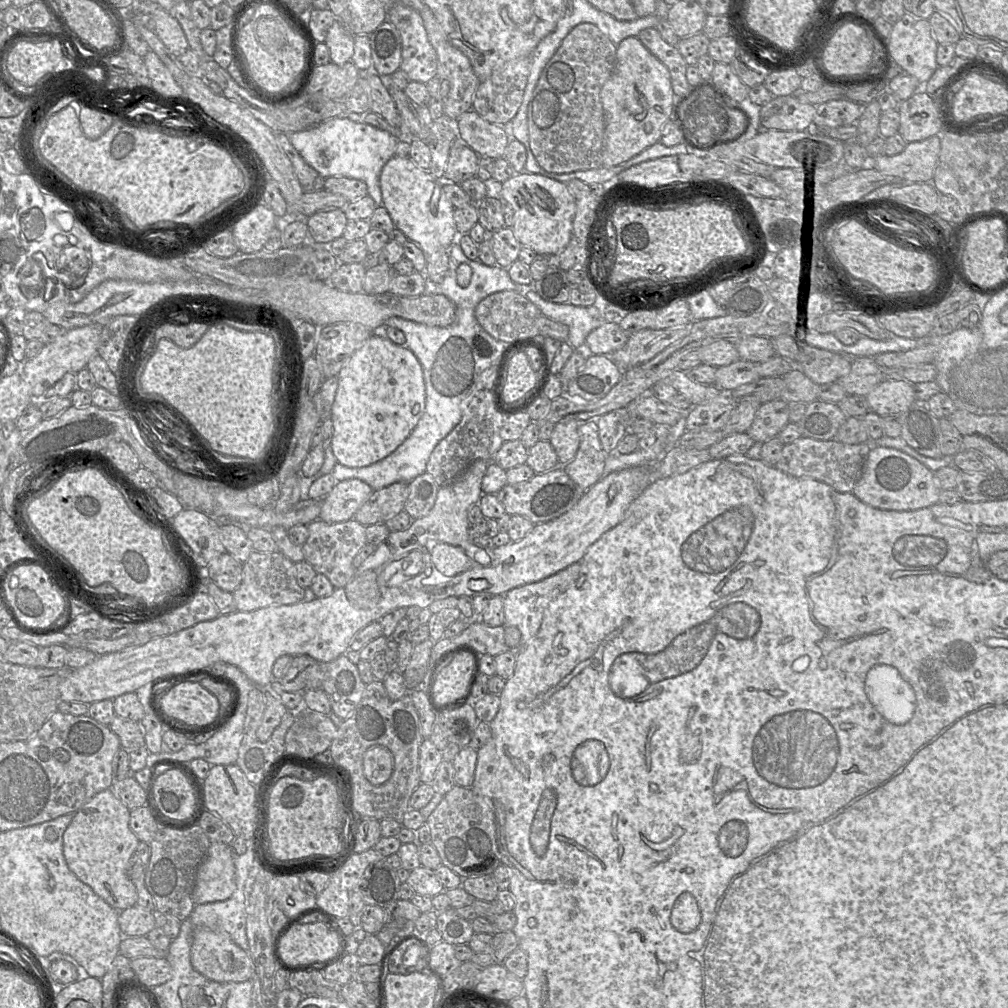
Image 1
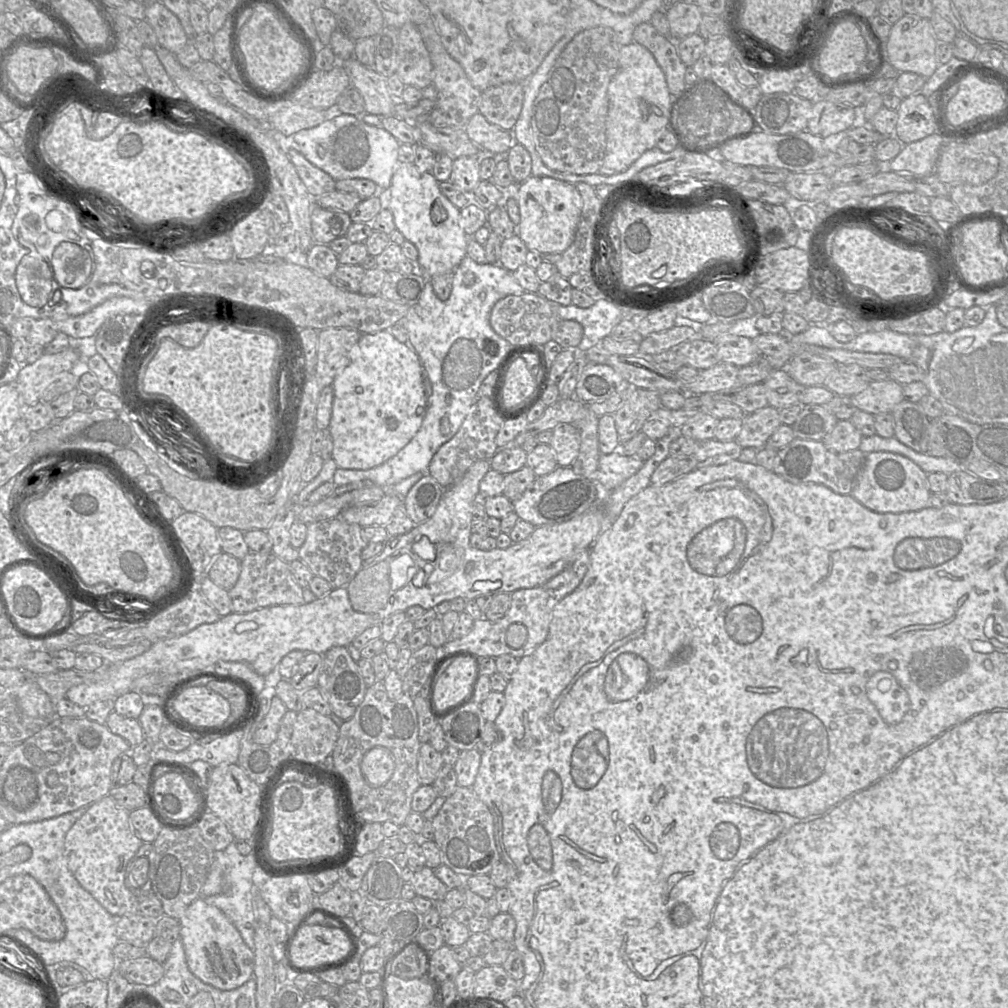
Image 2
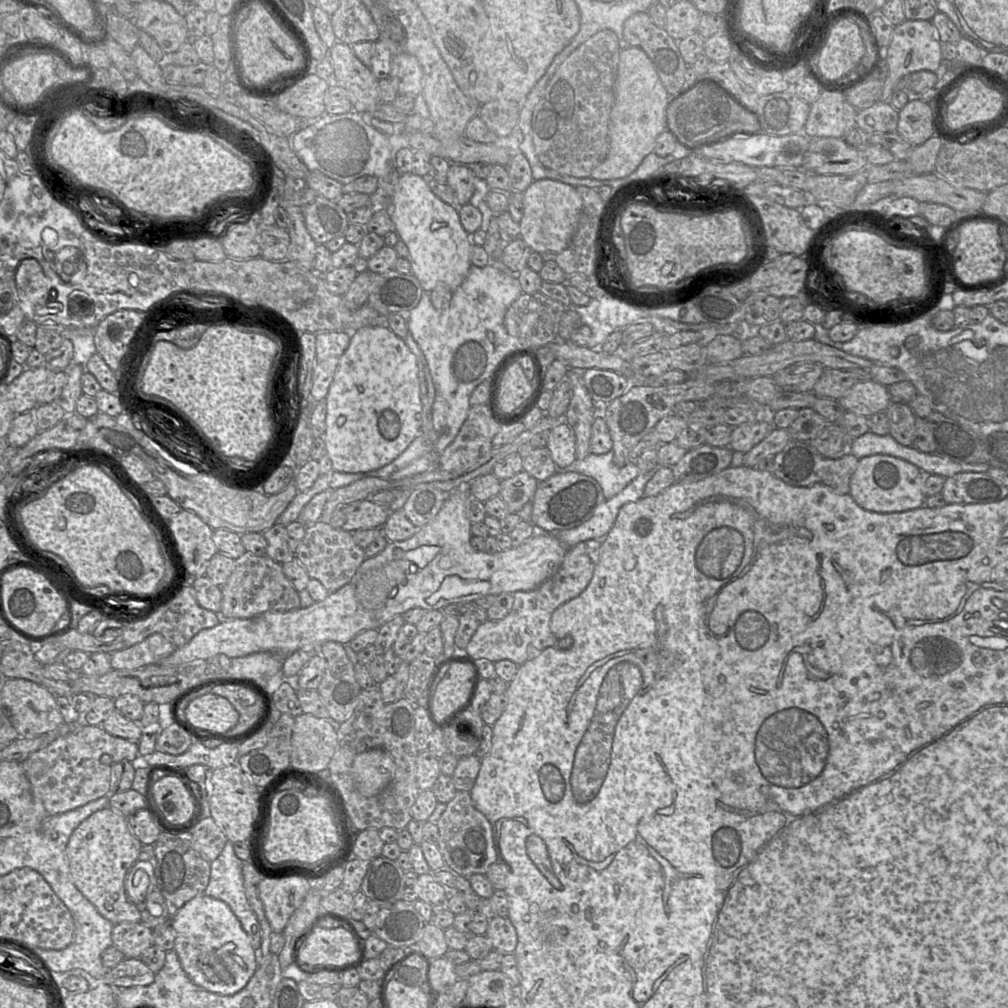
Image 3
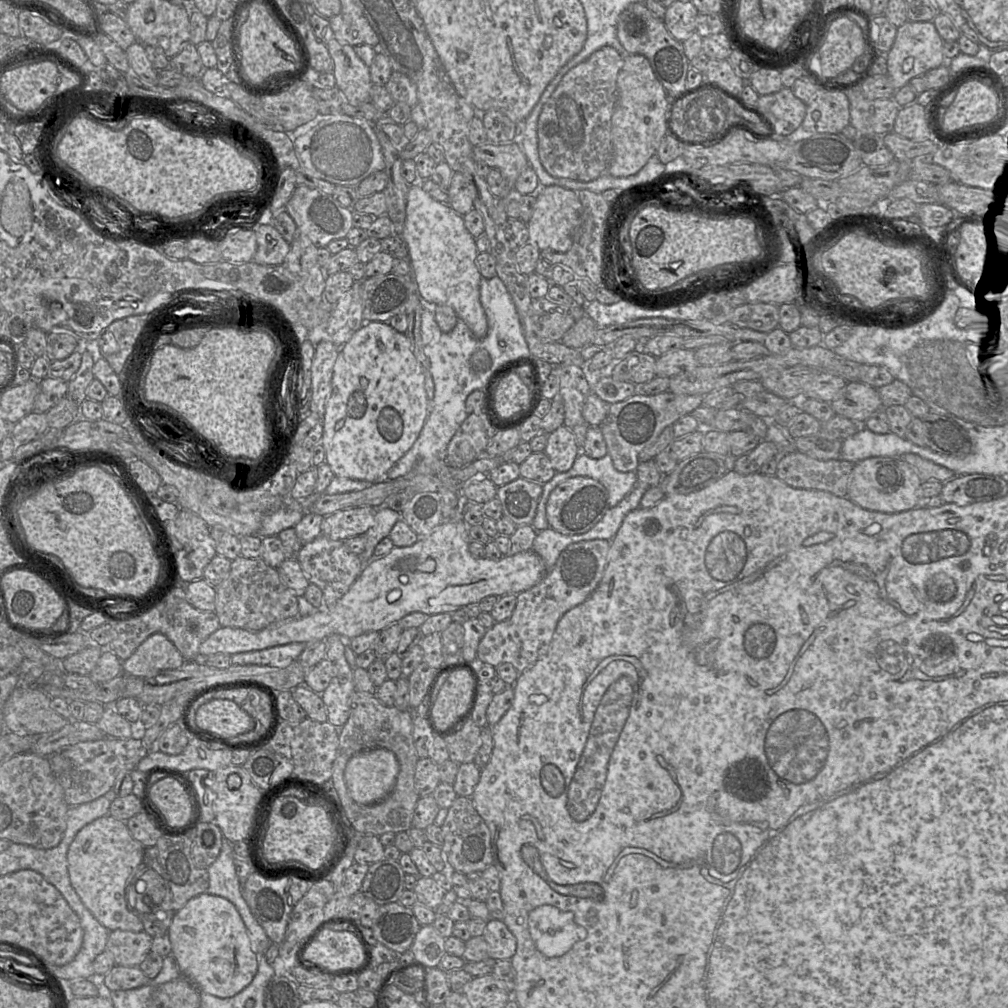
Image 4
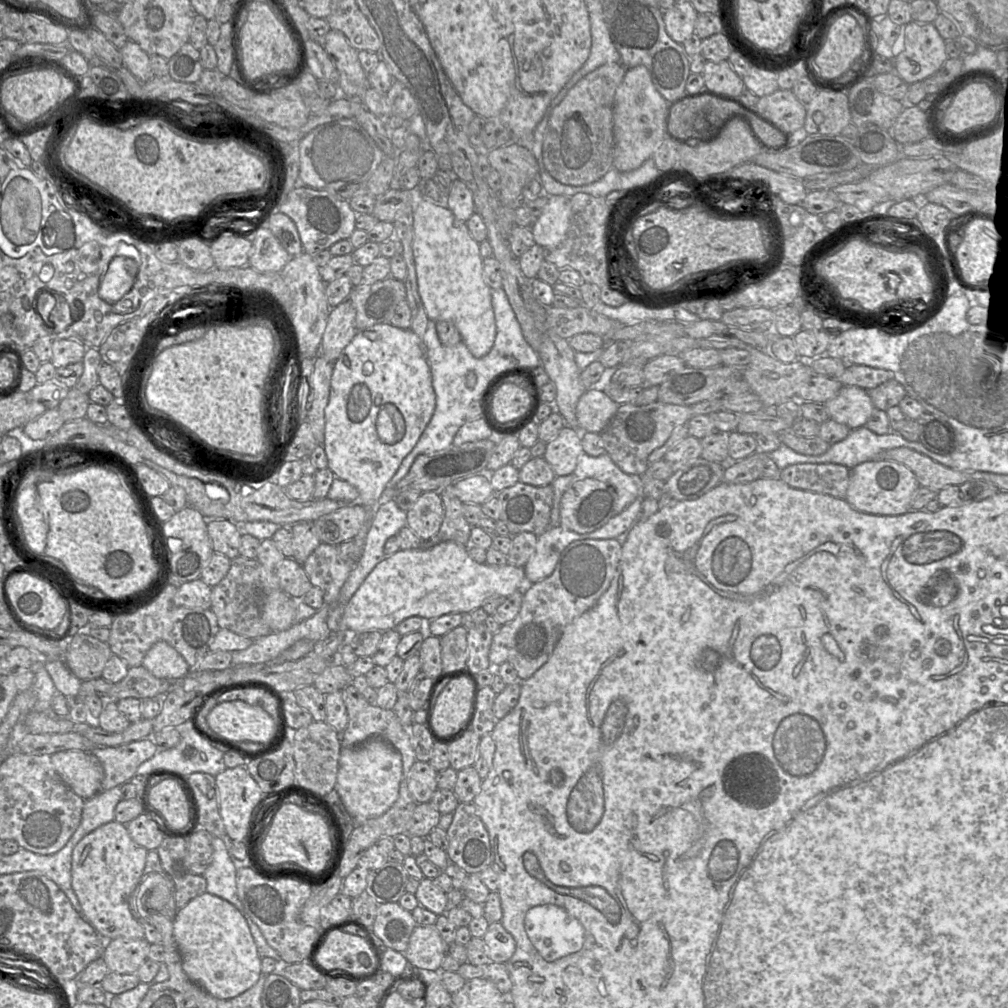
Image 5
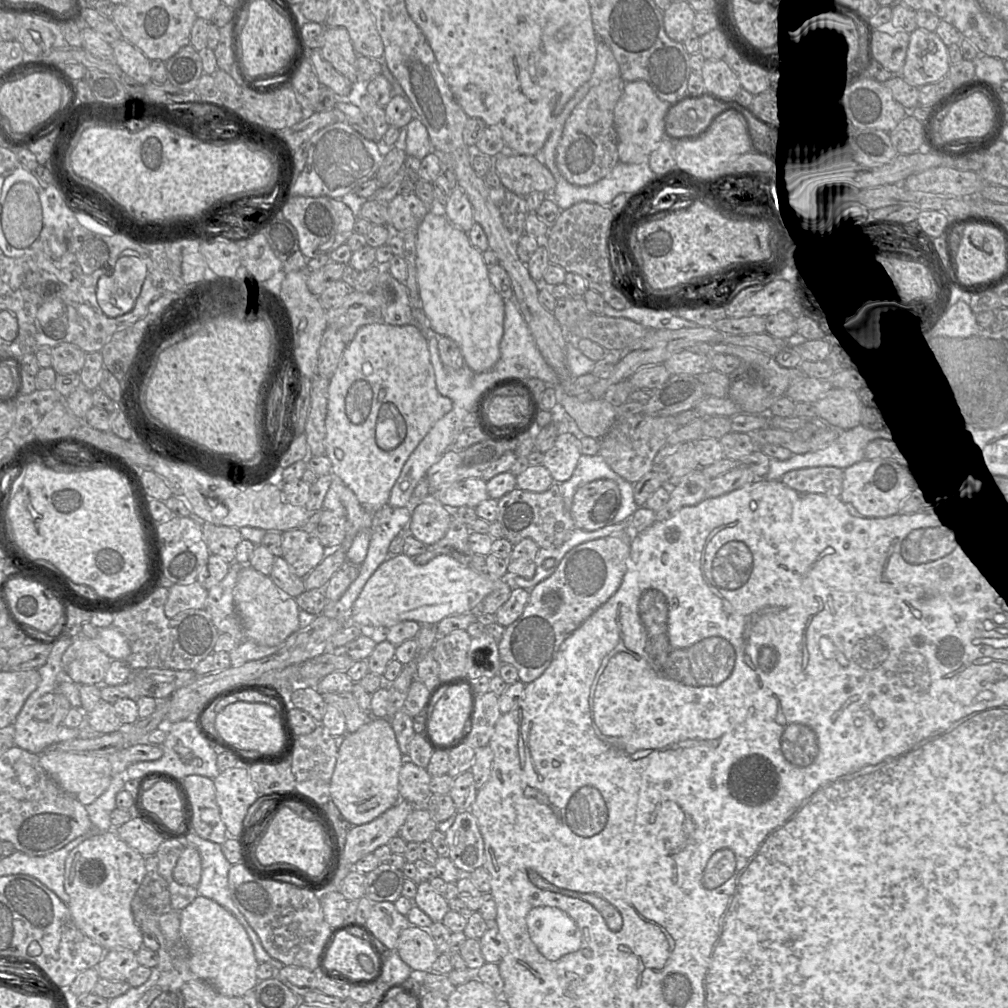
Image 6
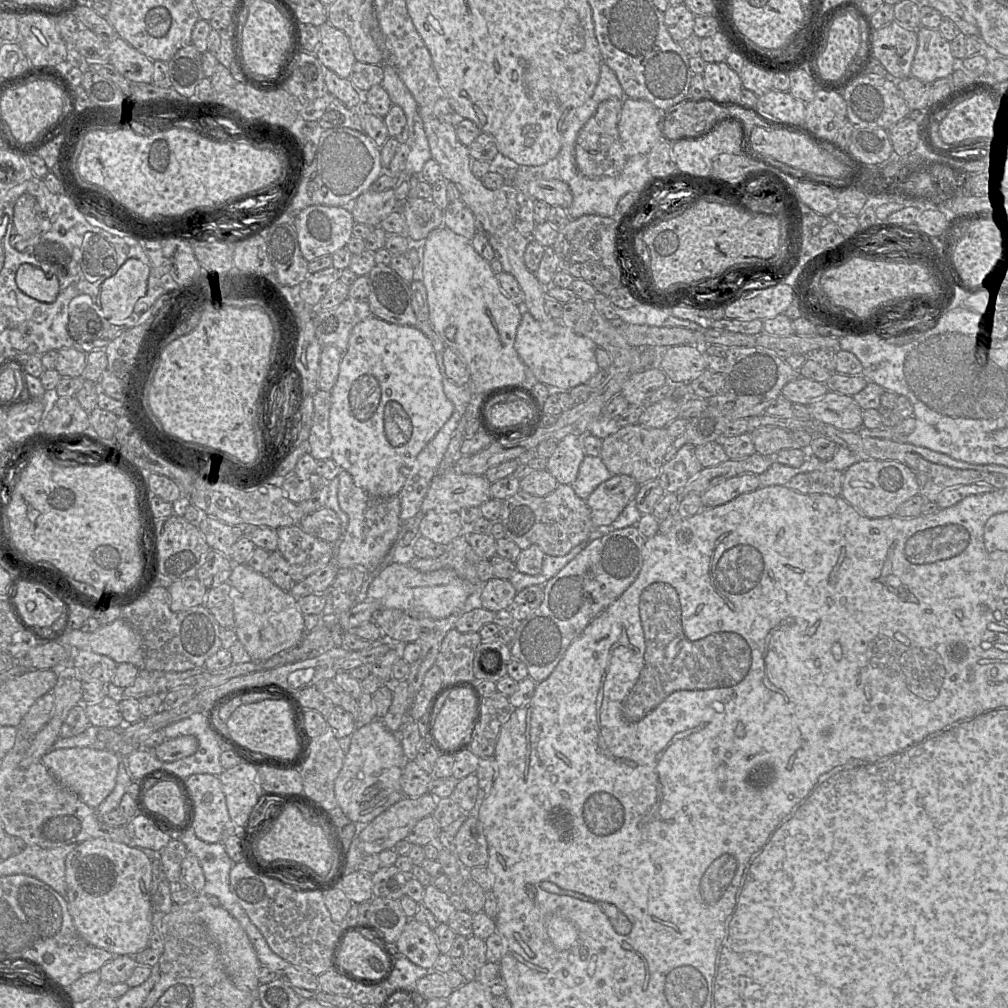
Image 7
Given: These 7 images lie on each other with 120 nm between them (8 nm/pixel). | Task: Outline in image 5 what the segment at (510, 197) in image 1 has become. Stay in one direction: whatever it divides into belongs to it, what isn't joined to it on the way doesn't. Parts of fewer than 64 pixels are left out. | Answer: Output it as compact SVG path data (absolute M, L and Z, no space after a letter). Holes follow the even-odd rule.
M554 195L530 228L535 244L543 248L556 248L564 239L570 221L570 197Z

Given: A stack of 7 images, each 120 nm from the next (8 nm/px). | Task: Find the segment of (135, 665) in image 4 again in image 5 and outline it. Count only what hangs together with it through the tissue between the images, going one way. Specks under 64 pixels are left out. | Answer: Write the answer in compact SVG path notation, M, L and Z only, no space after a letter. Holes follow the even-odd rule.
M165 641L156 642L147 651L141 666L156 678L168 681L180 681L190 672L185 659Z

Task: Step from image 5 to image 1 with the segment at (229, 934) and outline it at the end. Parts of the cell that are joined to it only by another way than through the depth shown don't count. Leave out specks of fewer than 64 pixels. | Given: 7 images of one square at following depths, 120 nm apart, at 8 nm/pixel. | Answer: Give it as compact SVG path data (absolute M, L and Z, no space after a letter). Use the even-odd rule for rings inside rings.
M195 930L191 943L193 968L217 982L244 982L253 977L253 962L248 952L223 931Z

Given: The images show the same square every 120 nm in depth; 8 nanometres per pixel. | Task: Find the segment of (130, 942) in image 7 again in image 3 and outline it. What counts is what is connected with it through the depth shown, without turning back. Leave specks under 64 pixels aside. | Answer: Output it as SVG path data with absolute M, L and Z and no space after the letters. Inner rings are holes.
M110 807L96 811L72 832L67 844L68 866L72 881L98 912L114 925L141 922L141 913L126 894L125 879L142 848L133 835L127 817Z

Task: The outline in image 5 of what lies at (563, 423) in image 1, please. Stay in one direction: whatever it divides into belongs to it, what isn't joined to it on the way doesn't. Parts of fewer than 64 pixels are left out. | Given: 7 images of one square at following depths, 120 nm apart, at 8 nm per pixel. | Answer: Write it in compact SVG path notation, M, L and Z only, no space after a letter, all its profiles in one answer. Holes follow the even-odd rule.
M564 426L557 436L546 443L544 458L556 476L571 474L583 452L581 432L571 426Z

